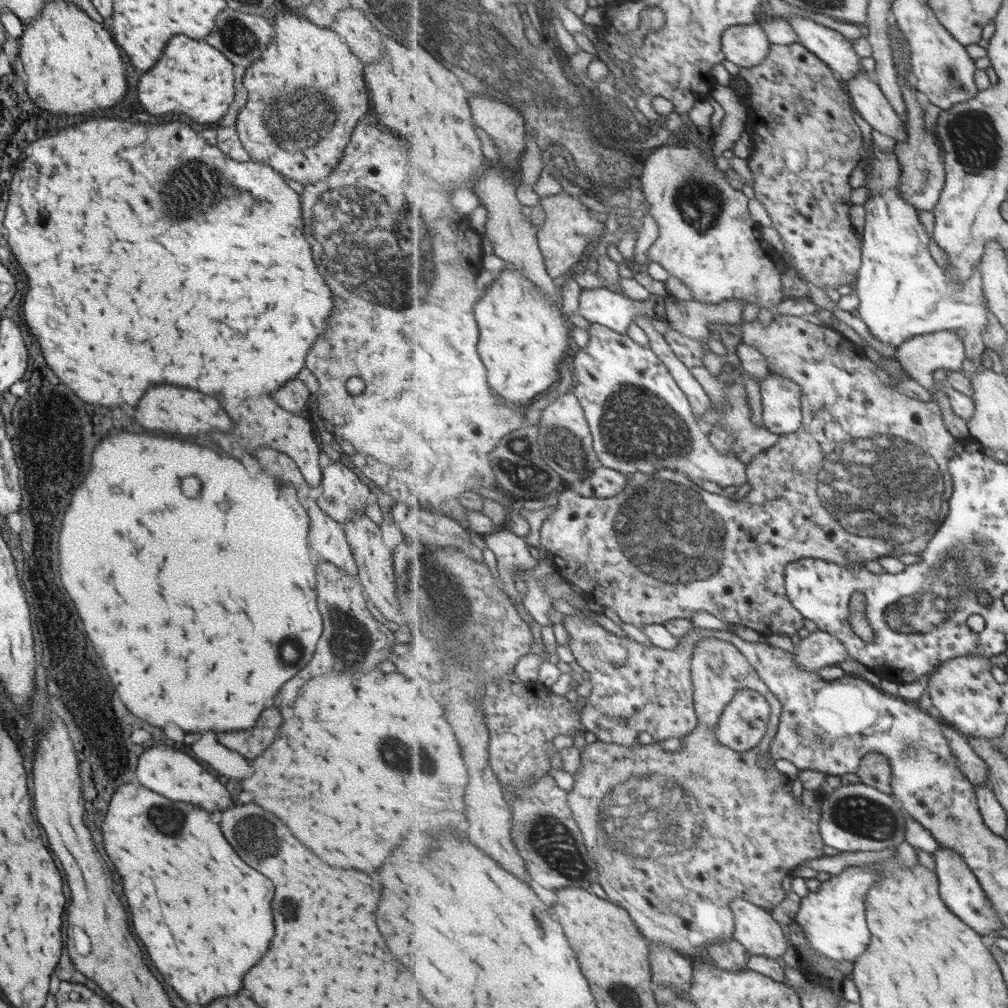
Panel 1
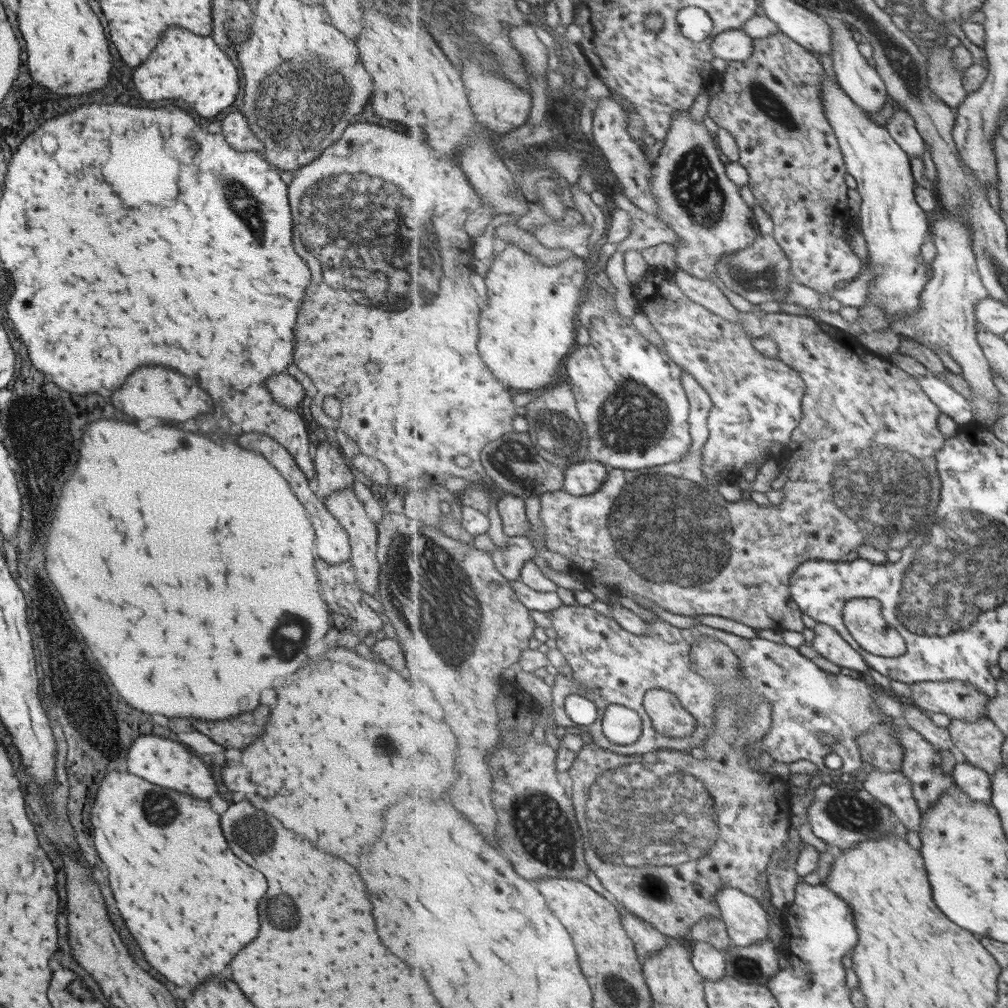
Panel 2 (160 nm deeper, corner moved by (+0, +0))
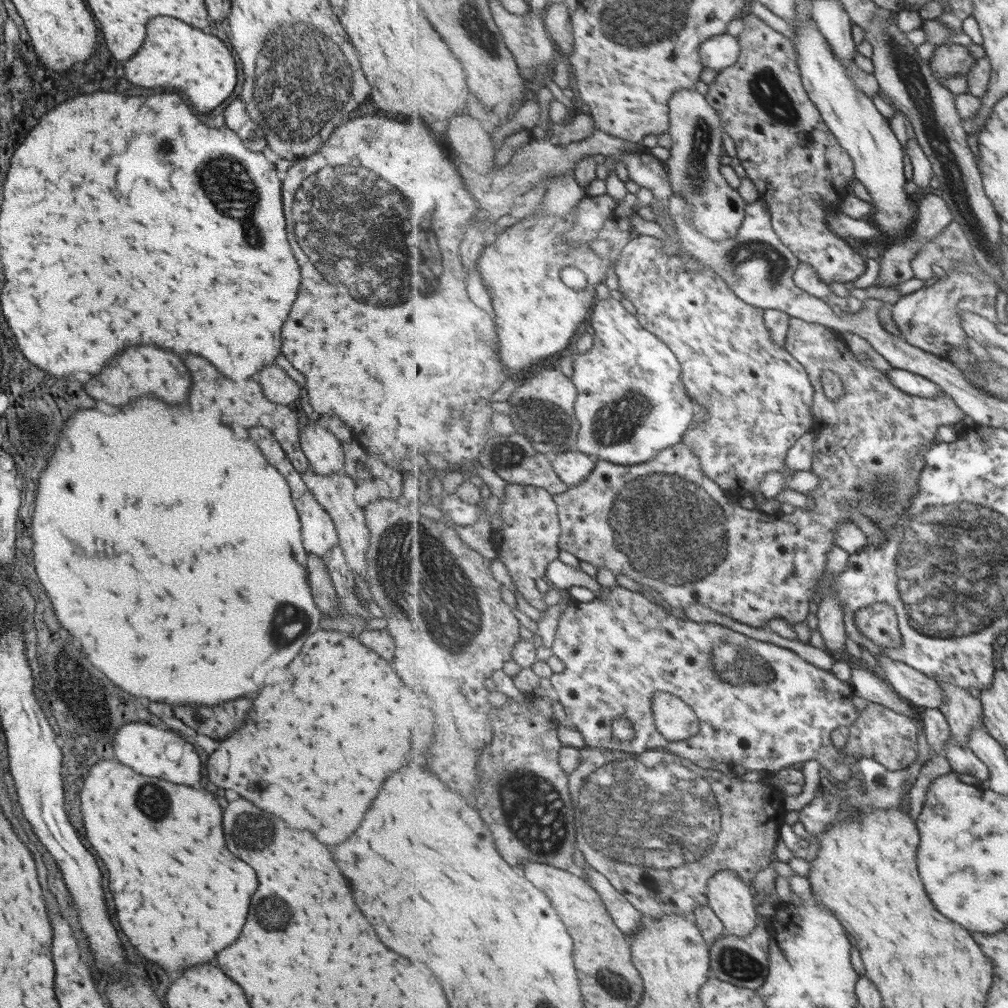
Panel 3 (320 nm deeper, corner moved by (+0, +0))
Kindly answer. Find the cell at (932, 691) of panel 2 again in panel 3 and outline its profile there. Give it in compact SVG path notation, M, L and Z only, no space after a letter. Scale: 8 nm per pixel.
M879 655L877 664L884 671L887 682L909 703L927 710L940 709L943 702L947 702L947 695L939 682L906 662Z

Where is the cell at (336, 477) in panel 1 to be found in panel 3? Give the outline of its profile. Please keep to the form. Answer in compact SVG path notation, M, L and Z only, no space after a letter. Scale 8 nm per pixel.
M308 421L298 428L301 450L309 466L318 475L331 475L342 471L345 456L339 442L329 429L323 429L317 421Z

